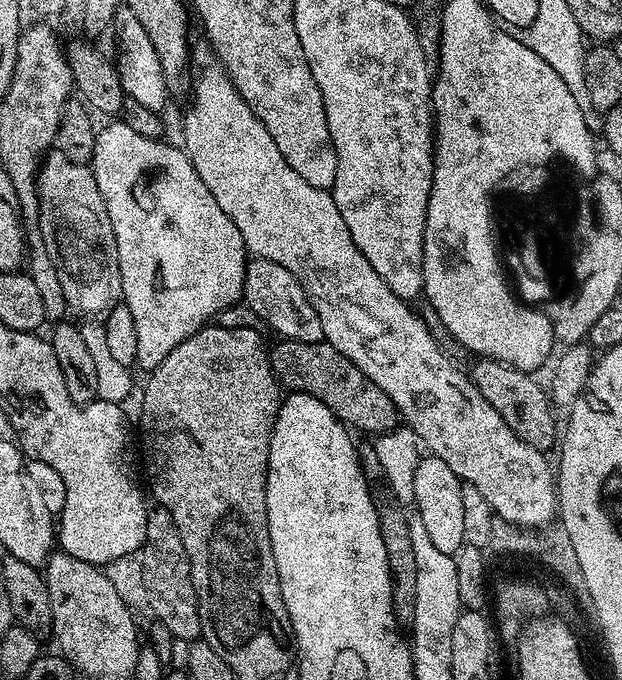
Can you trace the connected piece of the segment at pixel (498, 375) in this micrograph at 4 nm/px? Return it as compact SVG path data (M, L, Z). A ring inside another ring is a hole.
M480 358L475 361L477 364L470 371L470 379L473 386L494 406L494 410L502 416L502 422L514 430L514 434L522 442L541 450L548 450L552 443L555 445L558 440L558 428L556 432L556 420L552 417L554 411L550 403L550 396L547 391L540 389L540 384L535 375L527 372L519 372L514 366L493 360L491 358Z

